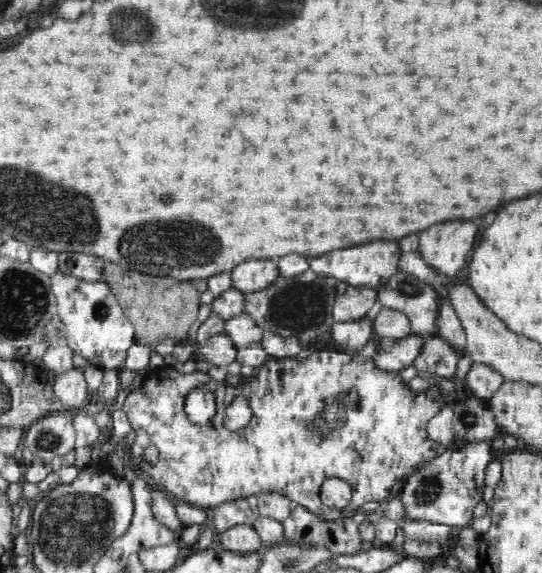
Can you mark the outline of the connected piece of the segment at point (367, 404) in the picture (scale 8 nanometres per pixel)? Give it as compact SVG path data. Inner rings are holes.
M323 350L323 352L313 353L304 359L299 357L269 358L255 374L243 377L235 387L229 387L225 383L217 384L217 382L213 382L213 392L211 393L215 395L215 416L207 424L195 424L188 419L187 413L184 411L186 394L199 386L207 386L210 380L211 377L209 377L208 372L195 370L192 373L185 373L178 370L177 366L165 364L159 368L149 369L144 385L133 389L126 396L124 405L122 406L133 429L129 449L133 464L136 467L135 470L150 487L161 490L176 502L187 503L207 510L217 508L220 504L230 500L244 499L251 495L258 495L259 493L273 492L289 497L293 504L308 508L309 511L315 513L320 518L331 520L331 518L340 518L342 513L339 508L331 508L323 504L320 492L325 480L329 480L329 478L345 480L352 489L350 503L353 508L363 506L363 504L367 504L368 502L385 503L385 501L393 497L392 493L397 484L411 477L415 471L419 470L422 464L429 464L433 459L436 459L440 454L447 451L447 444L431 440L426 429L431 418L444 406L443 391L440 387L436 385L424 391L411 390L398 371L383 371L383 369L379 369L379 367L373 365L371 358L364 355L351 355L349 353ZM239 397L247 399L247 403L251 407L252 418L249 420L249 424L245 424L243 428L231 430L225 426L225 413L227 407ZM150 445L154 445L158 449L157 462L153 462L153 464L147 463L144 457L145 449Z

